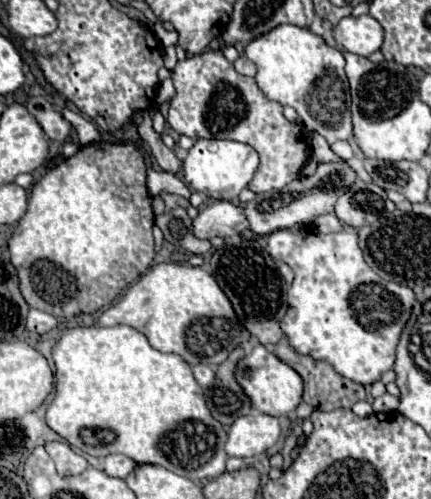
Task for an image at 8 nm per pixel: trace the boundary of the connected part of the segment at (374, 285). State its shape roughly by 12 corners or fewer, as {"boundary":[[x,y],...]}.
{"boundary":[[276,230],[296,276],[292,348],[362,386],[394,366],[414,306],[358,230]]}

